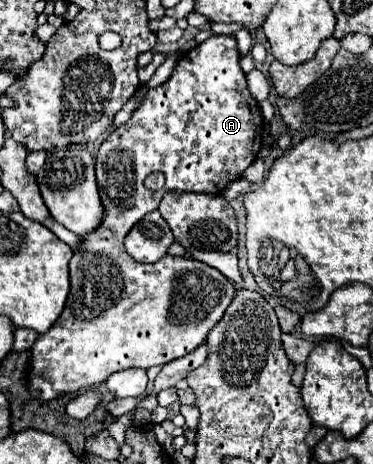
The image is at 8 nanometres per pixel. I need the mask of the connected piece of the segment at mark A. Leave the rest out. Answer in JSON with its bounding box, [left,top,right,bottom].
[28,35,262,401]

